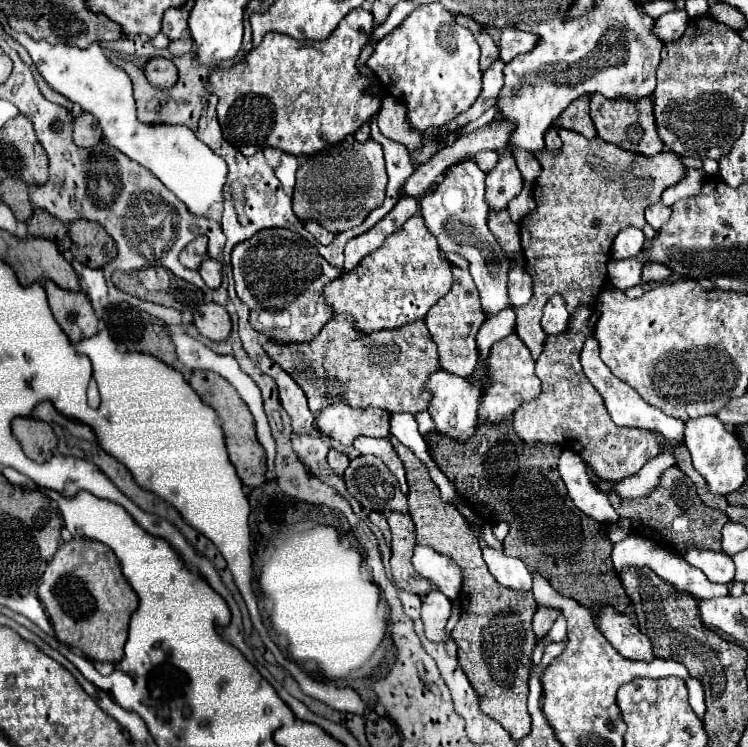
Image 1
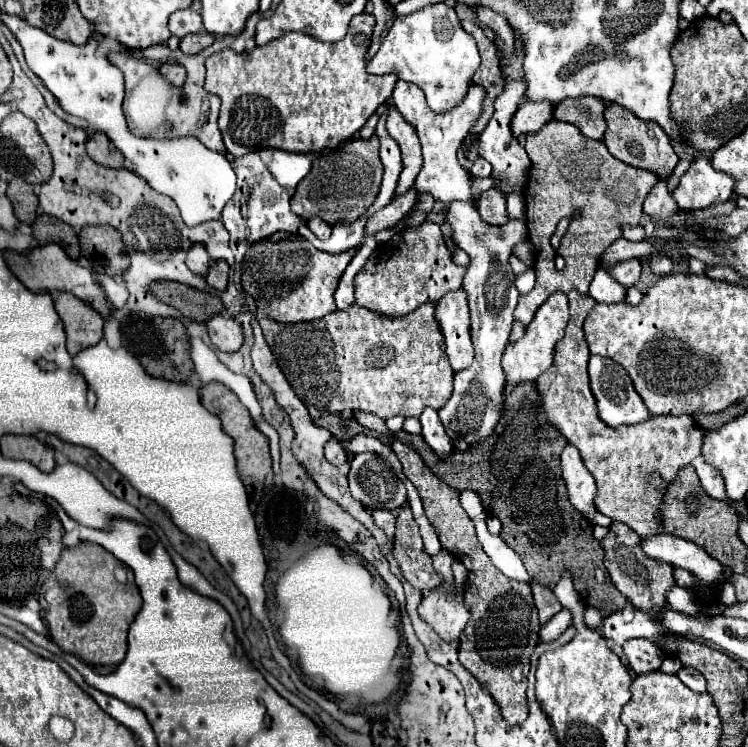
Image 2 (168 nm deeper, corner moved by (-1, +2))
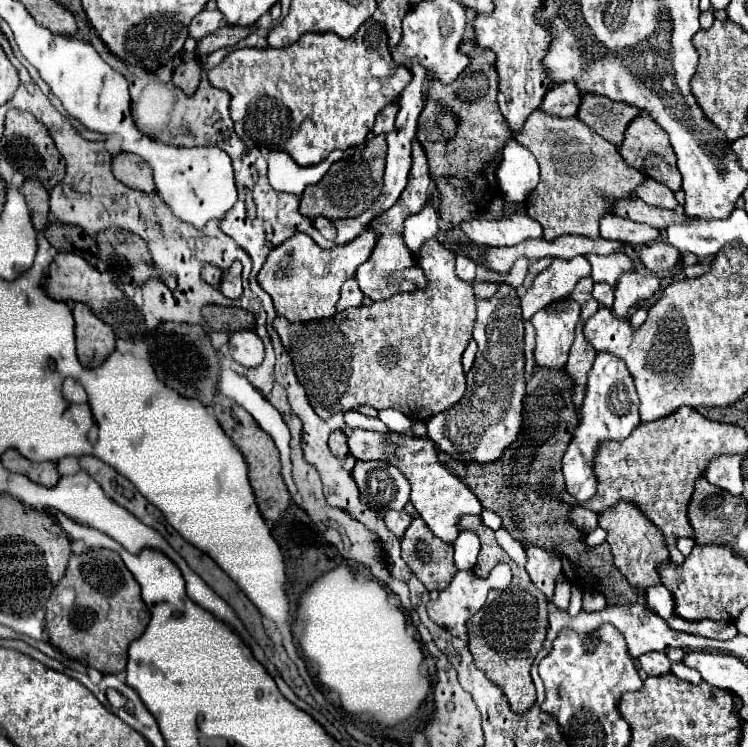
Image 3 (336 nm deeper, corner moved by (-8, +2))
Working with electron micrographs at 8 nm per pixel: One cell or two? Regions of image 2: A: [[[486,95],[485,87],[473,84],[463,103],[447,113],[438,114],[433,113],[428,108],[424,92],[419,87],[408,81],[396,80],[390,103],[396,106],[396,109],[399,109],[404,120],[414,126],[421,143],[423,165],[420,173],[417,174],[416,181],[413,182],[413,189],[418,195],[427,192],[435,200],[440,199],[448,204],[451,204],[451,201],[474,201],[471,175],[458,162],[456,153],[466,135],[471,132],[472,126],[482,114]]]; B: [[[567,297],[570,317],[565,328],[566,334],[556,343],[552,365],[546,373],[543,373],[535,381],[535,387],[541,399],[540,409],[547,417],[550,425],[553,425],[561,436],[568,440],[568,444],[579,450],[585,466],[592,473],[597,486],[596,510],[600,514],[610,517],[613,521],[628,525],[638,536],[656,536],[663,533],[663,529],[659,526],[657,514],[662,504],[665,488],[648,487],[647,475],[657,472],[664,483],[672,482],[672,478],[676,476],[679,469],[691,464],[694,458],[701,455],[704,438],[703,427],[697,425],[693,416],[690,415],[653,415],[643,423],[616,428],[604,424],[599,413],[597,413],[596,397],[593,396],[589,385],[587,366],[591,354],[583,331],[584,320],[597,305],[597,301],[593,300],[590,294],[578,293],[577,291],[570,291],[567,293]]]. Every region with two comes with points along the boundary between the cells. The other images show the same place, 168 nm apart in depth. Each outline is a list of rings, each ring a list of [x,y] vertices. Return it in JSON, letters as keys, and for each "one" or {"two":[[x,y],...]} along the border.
{"A":"one","B":"one"}

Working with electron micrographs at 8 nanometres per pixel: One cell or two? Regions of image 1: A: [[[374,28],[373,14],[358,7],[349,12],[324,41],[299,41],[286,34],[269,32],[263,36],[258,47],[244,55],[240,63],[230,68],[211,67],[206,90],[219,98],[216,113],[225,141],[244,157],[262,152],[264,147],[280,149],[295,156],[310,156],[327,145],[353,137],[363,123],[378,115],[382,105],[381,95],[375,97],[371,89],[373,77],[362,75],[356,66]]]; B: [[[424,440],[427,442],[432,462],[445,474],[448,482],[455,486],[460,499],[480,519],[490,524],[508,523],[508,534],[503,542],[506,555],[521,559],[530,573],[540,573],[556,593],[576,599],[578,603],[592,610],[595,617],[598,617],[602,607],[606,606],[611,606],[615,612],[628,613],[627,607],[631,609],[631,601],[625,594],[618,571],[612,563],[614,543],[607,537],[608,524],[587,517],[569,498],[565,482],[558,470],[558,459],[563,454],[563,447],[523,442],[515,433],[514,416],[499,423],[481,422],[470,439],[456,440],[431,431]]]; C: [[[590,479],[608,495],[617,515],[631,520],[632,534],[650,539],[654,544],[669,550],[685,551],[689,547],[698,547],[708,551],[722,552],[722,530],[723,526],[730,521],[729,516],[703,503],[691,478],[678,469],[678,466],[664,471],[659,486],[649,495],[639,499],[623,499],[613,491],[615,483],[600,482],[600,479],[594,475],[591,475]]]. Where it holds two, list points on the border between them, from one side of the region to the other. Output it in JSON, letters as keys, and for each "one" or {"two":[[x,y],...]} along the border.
{"A":"one","B":"one","C":"one"}

